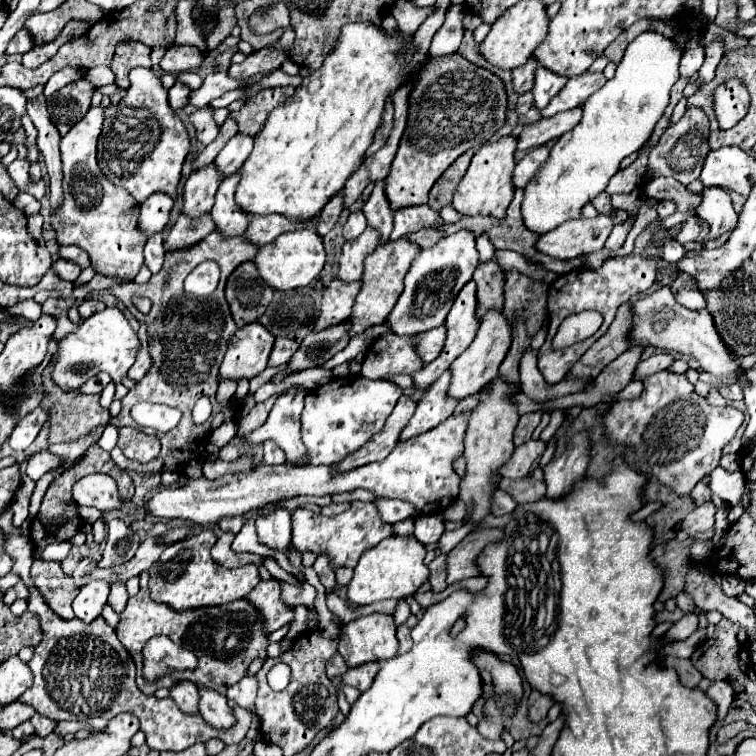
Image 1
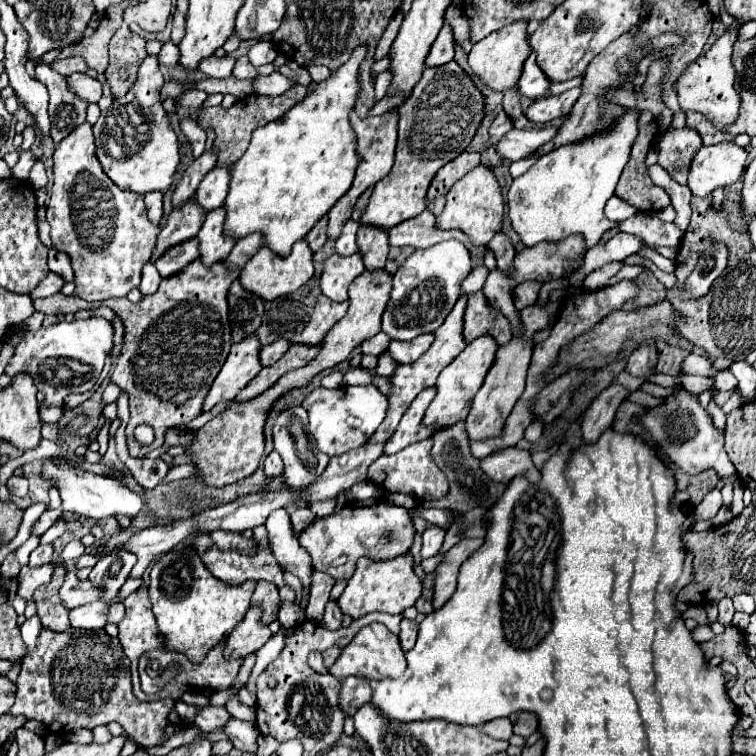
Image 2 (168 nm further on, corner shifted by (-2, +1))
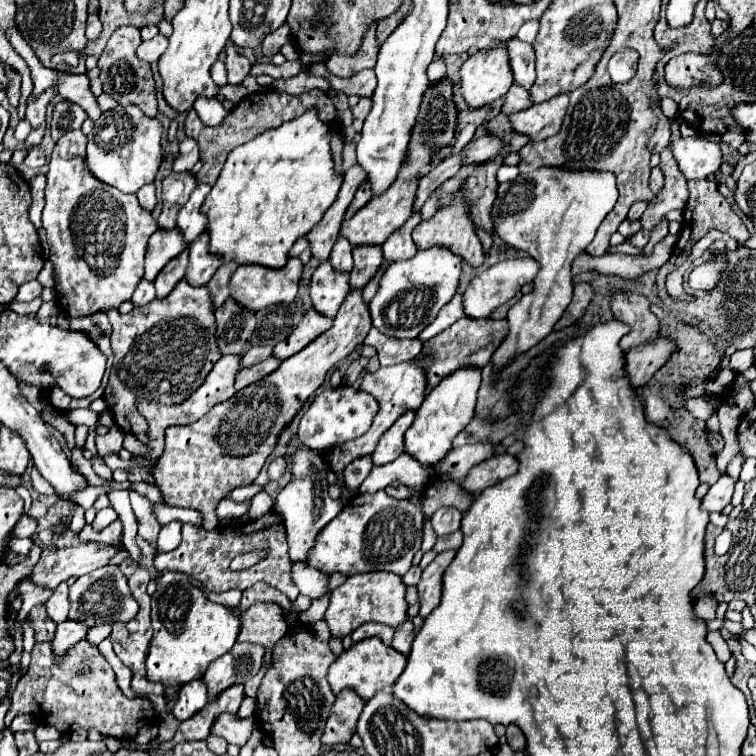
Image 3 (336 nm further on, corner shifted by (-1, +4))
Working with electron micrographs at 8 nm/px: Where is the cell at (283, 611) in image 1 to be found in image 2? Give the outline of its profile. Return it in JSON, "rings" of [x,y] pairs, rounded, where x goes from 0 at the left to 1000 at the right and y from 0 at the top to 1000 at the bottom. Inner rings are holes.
{"rings":[[[341,800],[331,803],[320,824],[296,851],[299,872],[323,872],[331,864],[339,864],[357,845],[357,832],[352,827],[344,827],[344,819],[347,819],[344,803]]]}

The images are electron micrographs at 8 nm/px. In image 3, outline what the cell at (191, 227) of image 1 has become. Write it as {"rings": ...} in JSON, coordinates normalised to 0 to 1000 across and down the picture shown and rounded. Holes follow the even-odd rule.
{"rings":[[[242,331],[237,339],[231,339],[226,347],[221,347],[221,352],[210,360],[210,365],[205,368],[208,394],[221,392],[224,384],[231,381],[231,376],[245,365],[247,344],[250,344],[250,331]]]}

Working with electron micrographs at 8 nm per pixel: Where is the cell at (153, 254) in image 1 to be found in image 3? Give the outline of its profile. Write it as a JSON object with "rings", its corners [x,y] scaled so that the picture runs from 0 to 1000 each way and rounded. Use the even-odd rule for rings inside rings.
{"rings":[[[187,370],[184,373],[184,378],[181,378],[181,384],[179,384],[179,389],[176,389],[176,402],[179,405],[192,405],[194,399],[200,399],[205,394],[205,378],[202,378],[202,373],[197,373],[197,370]]]}

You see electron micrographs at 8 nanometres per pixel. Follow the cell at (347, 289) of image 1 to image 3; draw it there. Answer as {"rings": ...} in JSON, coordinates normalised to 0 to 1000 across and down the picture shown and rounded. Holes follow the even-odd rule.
{"rings":[[[417,407],[406,410],[406,415],[401,418],[401,423],[396,426],[396,431],[382,442],[382,447],[377,447],[374,452],[369,452],[364,458],[364,471],[377,476],[393,466],[398,466],[406,455],[411,455],[422,442],[427,442],[430,437],[435,437],[435,431],[440,429],[440,421],[433,421],[430,415],[419,413]]]}

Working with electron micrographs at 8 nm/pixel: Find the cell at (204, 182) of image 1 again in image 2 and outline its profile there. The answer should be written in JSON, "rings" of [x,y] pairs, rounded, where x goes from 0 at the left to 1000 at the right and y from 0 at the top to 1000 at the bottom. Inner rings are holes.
{"rings":[[[251,263],[243,271],[243,276],[238,274],[233,279],[228,279],[220,292],[220,300],[209,308],[209,319],[201,332],[198,345],[204,348],[212,337],[217,337],[230,324],[238,324],[243,319],[257,316],[259,308],[265,306],[265,298],[270,295],[270,287],[272,287],[272,282],[267,282],[267,276],[262,276],[257,263]]]}

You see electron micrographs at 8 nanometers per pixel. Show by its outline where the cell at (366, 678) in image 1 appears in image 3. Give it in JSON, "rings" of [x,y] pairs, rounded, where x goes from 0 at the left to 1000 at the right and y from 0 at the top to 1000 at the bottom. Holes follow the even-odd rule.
{"rings":[[[456,910],[446,918],[443,931],[438,937],[430,971],[427,971],[427,984],[456,984],[470,968],[470,958],[475,952],[475,944],[480,939],[483,929],[470,918],[470,913]]]}

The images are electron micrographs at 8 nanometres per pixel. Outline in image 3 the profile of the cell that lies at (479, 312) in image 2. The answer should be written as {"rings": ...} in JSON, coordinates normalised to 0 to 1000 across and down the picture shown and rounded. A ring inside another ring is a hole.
{"rings":[[[620,418],[607,421],[591,437],[586,437],[583,442],[578,442],[567,452],[562,452],[560,468],[573,468],[575,471],[575,479],[565,492],[565,497],[567,497],[567,513],[565,516],[578,511],[583,500],[589,500],[591,495],[597,495],[599,489],[604,489],[610,484],[639,487],[649,476],[649,468],[657,463],[657,458],[665,452],[668,444],[671,444],[671,434],[665,434],[665,423],[620,421]]]}

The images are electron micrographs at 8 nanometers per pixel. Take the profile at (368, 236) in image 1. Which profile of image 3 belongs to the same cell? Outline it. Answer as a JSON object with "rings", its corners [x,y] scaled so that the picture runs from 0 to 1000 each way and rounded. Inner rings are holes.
{"rings":[[[435,344],[425,347],[411,368],[414,407],[443,421],[462,386],[462,360],[446,360]]]}

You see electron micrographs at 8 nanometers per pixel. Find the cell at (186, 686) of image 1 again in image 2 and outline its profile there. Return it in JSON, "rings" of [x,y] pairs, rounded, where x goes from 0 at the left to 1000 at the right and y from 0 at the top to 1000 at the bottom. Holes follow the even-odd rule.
{"rings":[[[272,933],[265,938],[265,943],[259,946],[259,959],[270,967],[270,970],[280,970],[294,964],[299,956],[304,954],[304,943],[296,935],[280,935]]]}

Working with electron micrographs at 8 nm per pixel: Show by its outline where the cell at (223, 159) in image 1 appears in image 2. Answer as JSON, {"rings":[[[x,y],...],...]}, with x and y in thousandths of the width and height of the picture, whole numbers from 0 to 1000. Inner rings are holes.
{"rings":[[[283,221],[265,242],[257,266],[262,269],[265,276],[272,282],[288,276],[296,271],[296,261],[302,255],[302,242],[304,242],[304,224],[302,221]]]}

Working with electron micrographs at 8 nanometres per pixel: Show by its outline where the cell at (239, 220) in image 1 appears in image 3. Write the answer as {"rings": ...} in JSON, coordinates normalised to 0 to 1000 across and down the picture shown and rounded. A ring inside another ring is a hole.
{"rings":[[[266,307],[250,325],[250,352],[245,368],[255,378],[274,376],[290,352],[292,352],[290,336],[276,333],[276,310]]]}

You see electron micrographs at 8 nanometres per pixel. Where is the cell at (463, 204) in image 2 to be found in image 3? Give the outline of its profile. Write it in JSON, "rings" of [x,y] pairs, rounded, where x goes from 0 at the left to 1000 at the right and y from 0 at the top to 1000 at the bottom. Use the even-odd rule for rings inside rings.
{"rings":[[[604,251],[599,257],[599,267],[597,272],[586,272],[575,280],[573,288],[557,294],[549,304],[546,304],[546,315],[549,315],[549,323],[554,328],[570,328],[575,323],[586,323],[586,325],[594,325],[602,336],[612,339],[615,347],[620,347],[623,352],[636,352],[639,344],[642,344],[642,336],[639,336],[639,325],[636,325],[636,317],[631,312],[631,304],[628,304],[628,296],[620,286],[620,275],[618,275],[618,265],[615,265],[615,254],[612,251]]]}

